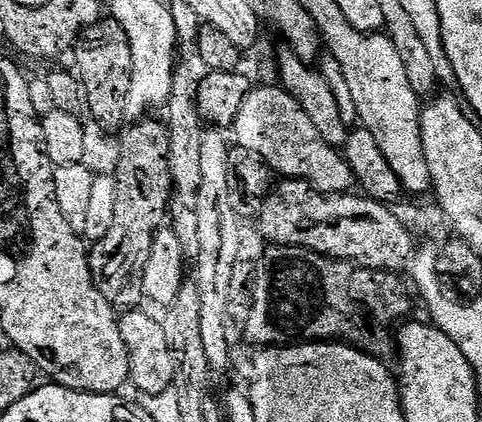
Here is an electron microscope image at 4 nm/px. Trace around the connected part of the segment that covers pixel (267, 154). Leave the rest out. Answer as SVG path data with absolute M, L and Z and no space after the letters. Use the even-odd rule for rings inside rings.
M281 86L255 87L244 101L232 128L234 132L238 131L237 143L241 147L263 156L275 173L283 177L309 181L323 193L349 193L356 184L356 175L347 157L323 136L322 129L312 122L312 118L298 105L297 100Z

